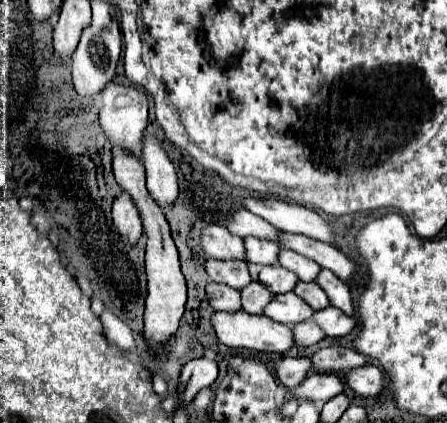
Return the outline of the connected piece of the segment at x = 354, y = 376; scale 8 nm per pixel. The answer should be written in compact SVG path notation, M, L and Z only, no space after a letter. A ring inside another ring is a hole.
M375 365L357 367L357 369L349 371L345 381L355 393L359 393L363 397L377 397L377 395L381 395L381 391L383 391L383 387L387 383L383 371L379 367L375 367Z

